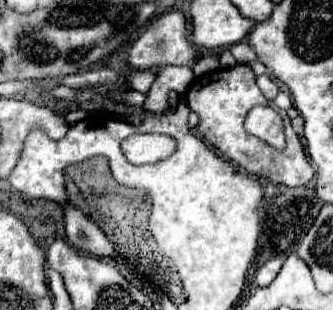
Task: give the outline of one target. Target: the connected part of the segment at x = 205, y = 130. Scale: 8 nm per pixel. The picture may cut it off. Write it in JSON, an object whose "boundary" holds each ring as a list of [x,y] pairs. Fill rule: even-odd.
{"boundary":[[[236,65],[232,69],[222,69],[222,79],[210,79],[210,77],[198,77],[187,92],[187,102],[191,111],[200,115],[200,125],[194,129],[196,135],[204,137],[208,143],[212,143],[216,149],[220,149],[228,159],[238,163],[240,167],[248,169],[254,175],[266,177],[270,183],[286,185],[286,187],[300,187],[306,185],[314,177],[314,169],[304,153],[304,147],[300,143],[300,137],[294,133],[290,119],[286,117],[284,111],[280,111],[286,127],[286,143],[288,149],[276,151],[258,137],[250,135],[244,129],[244,117],[246,113],[256,107],[256,105],[270,105],[274,107],[272,101],[268,101],[262,91],[256,85],[256,75],[250,69],[250,65]]]}

